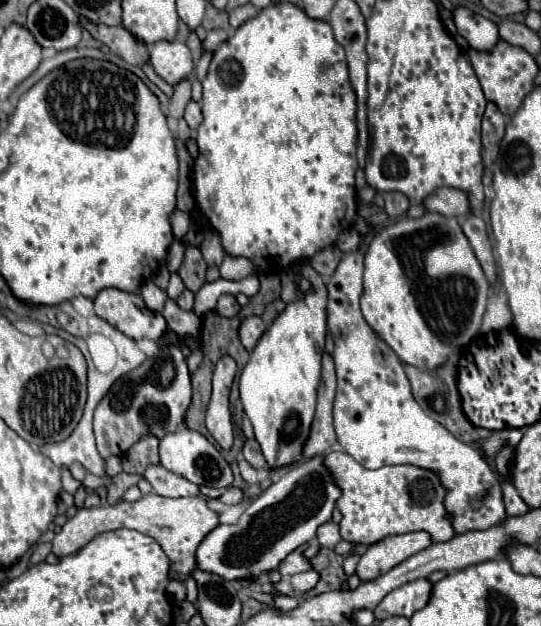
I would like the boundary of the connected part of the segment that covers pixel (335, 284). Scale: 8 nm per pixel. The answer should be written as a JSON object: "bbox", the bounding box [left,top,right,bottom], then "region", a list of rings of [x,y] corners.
{"bbox":[327,204,507,534],"region":[[[369,204],[359,208],[359,214],[367,218],[375,230],[365,238],[361,248],[357,252],[345,254],[341,264],[337,266],[335,274],[327,282],[327,292],[329,292],[329,302],[327,302],[327,324],[329,332],[335,338],[335,368],[337,368],[337,396],[335,396],[335,408],[333,408],[333,418],[335,418],[335,432],[337,432],[337,442],[341,448],[351,454],[361,466],[365,468],[383,468],[383,466],[397,466],[397,464],[413,464],[425,470],[433,470],[439,476],[441,486],[447,490],[445,494],[445,510],[451,514],[451,524],[457,534],[465,534],[471,530],[487,530],[491,526],[497,526],[507,518],[505,504],[503,504],[503,494],[501,494],[501,484],[497,474],[491,470],[487,460],[481,456],[479,450],[471,448],[469,444],[463,444],[457,440],[445,426],[441,426],[437,420],[429,418],[423,408],[417,404],[417,400],[411,394],[409,380],[403,370],[403,362],[395,356],[395,352],[377,338],[377,334],[369,328],[365,322],[361,308],[359,308],[359,298],[363,294],[363,250],[367,242],[373,238],[373,234],[385,226],[387,214],[379,210],[377,206]]]}

